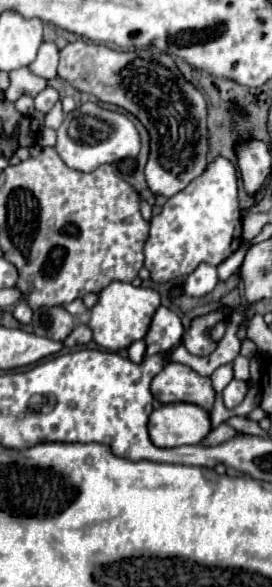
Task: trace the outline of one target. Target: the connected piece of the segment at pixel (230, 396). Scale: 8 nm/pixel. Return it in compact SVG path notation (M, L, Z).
M232 381L232 383L228 383L226 387L224 387L224 391L222 391L222 399L224 399L224 405L228 407L228 409L234 409L236 405L240 405L242 403L242 399L246 397L246 391L248 391L248 387L246 387L246 383L244 381Z

